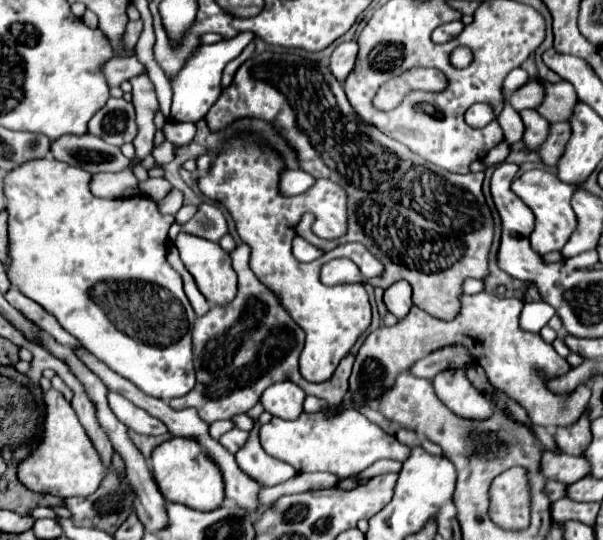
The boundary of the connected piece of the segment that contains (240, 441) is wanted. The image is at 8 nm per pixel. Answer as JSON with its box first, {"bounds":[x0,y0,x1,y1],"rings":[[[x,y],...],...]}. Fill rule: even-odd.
{"bounds":[220,428,248,454],"rings":[[[234,428],[234,430],[226,432],[226,434],[220,438],[220,444],[222,444],[228,452],[236,454],[236,452],[238,452],[238,448],[242,448],[242,446],[244,446],[244,440],[248,440],[248,432],[242,432],[242,430]]]}

